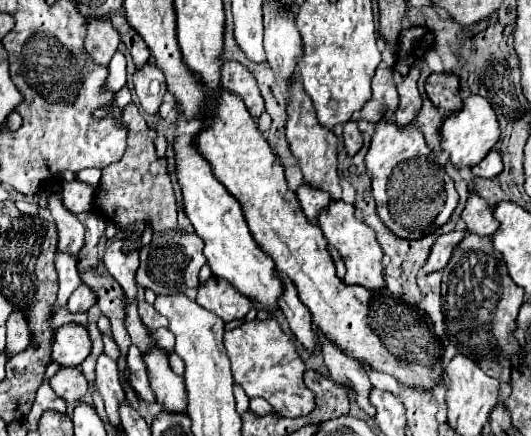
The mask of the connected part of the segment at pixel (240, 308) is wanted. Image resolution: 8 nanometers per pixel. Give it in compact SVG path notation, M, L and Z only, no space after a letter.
M210 277L204 285L198 287L196 303L216 313L224 323L232 319L244 319L244 315L252 307L252 301L248 297L244 297L228 281L222 281L218 277Z

